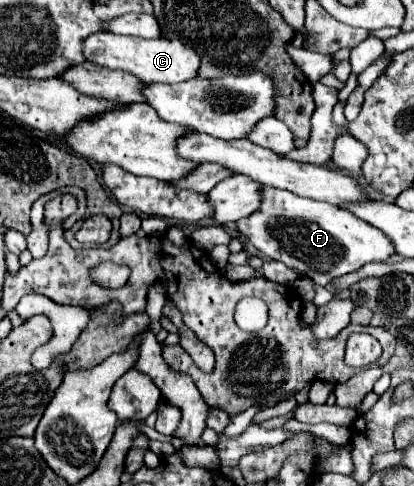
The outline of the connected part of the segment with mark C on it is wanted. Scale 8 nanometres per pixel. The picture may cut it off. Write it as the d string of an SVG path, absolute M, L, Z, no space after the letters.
M108 31L92 33L82 41L82 51L86 61L96 63L108 69L120 69L132 73L140 81L146 83L180 83L196 77L196 69L200 67L200 57L196 51L184 47L176 39L142 39L142 37L126 37L112 35Z

